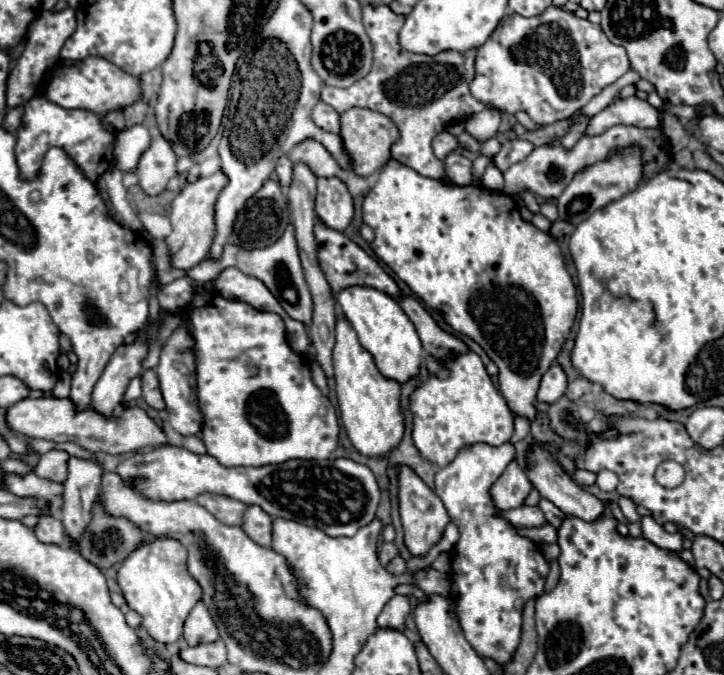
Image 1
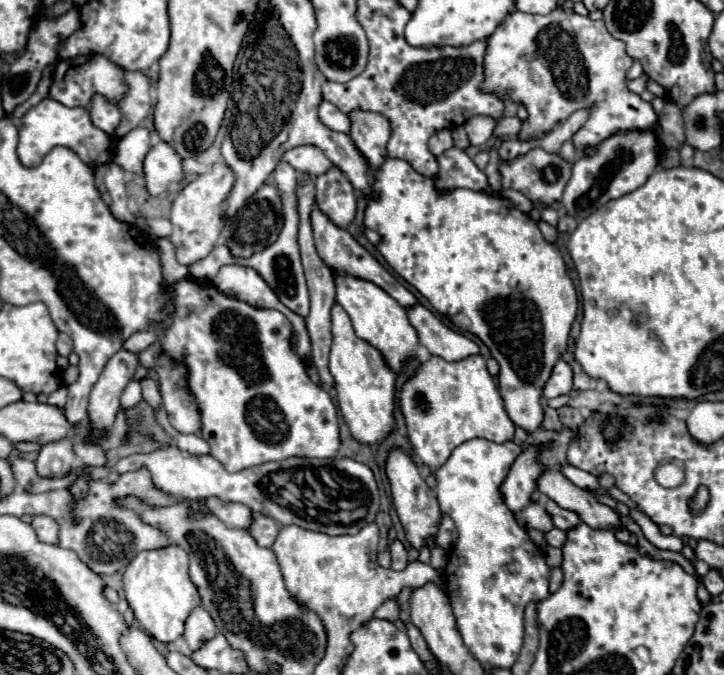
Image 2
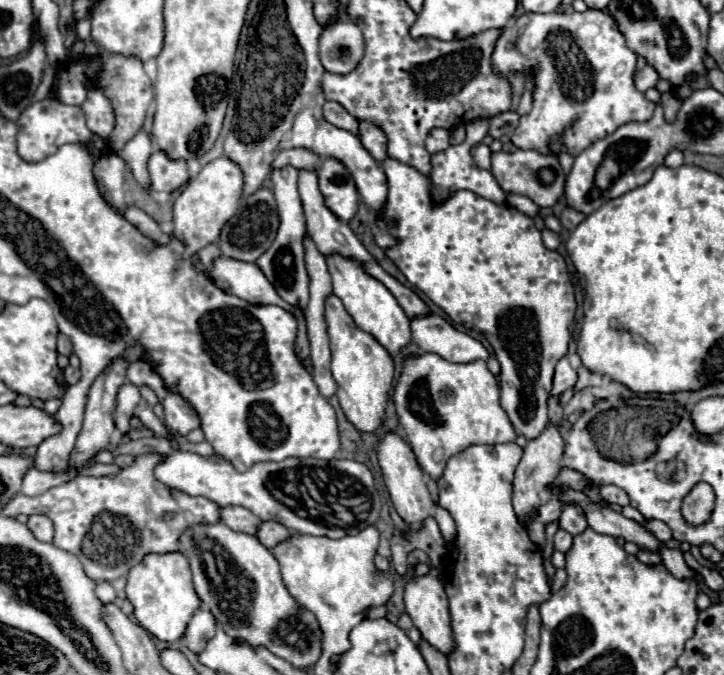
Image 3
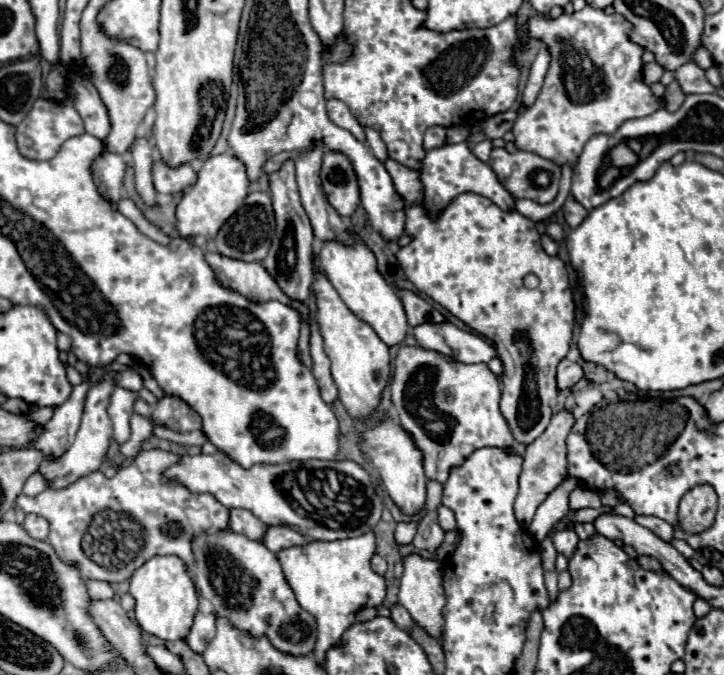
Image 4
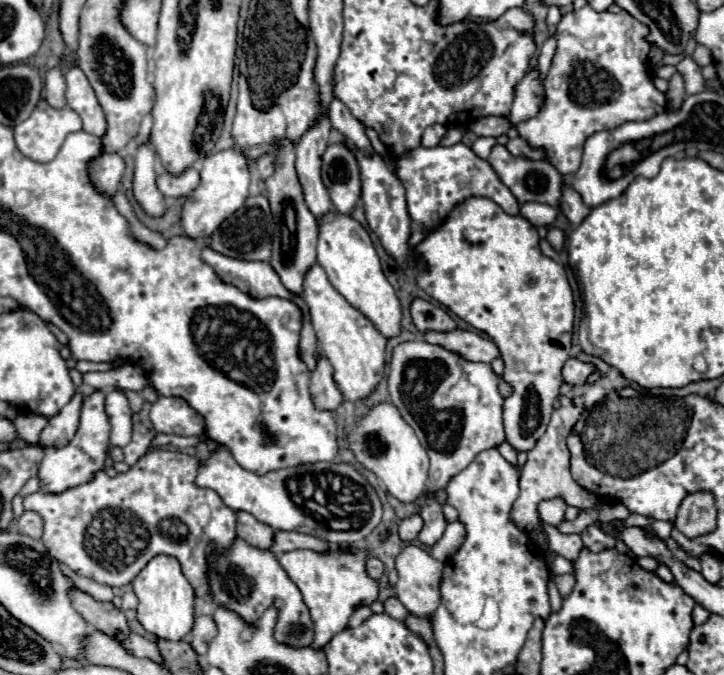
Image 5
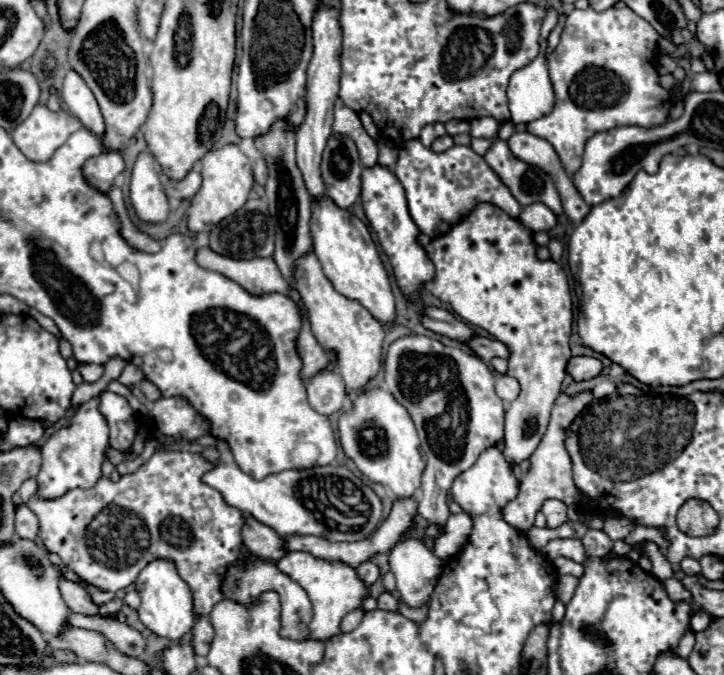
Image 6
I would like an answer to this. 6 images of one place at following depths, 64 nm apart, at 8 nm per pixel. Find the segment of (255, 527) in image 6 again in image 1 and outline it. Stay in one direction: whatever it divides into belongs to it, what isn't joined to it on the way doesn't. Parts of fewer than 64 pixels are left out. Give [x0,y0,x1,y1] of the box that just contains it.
[196,494,246,526]

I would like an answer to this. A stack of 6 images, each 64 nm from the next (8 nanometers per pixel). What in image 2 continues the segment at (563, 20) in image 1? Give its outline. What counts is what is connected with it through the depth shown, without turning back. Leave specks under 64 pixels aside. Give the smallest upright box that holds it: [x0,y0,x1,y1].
[482,10,658,153]

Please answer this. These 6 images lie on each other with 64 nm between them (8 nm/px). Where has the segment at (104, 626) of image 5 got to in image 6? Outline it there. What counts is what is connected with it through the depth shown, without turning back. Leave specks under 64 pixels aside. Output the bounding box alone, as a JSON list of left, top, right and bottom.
[58,574,98,616]

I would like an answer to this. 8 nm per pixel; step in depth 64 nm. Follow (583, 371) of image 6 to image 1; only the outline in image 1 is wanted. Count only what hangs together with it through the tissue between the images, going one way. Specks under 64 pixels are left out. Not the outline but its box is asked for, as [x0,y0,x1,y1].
[538,362,568,404]

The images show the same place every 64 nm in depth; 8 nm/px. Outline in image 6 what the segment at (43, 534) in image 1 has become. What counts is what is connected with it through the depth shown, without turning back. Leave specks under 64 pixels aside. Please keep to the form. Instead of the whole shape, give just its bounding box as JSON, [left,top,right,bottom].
[16,506,40,540]

